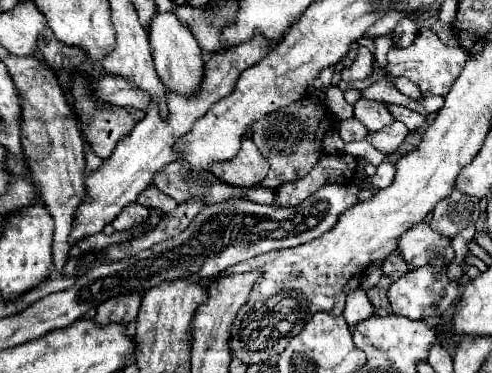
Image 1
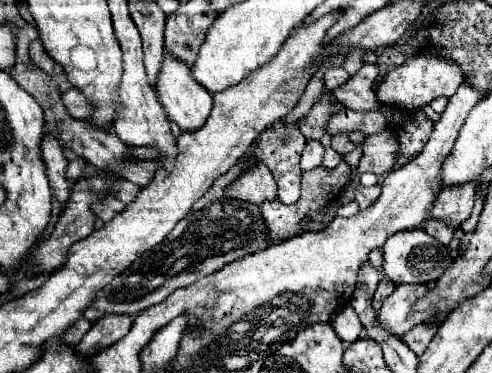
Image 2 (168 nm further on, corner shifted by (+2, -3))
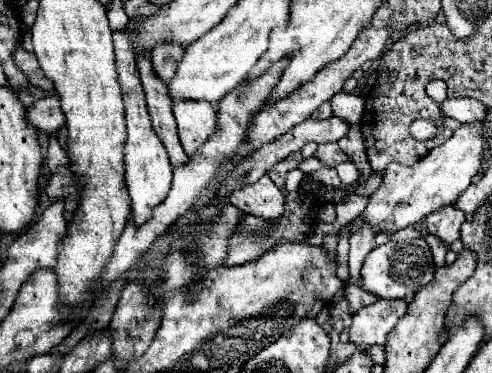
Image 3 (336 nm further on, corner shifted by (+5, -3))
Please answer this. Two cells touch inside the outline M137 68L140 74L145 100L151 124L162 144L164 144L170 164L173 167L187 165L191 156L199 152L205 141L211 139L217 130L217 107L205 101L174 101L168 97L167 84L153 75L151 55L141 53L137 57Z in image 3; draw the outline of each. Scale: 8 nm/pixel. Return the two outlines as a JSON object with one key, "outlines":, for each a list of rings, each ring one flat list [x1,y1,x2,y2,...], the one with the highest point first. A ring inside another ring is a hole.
{"outlines":[[[141,53,137,57,137,68,145,93,151,124,167,150,171,166,187,165,190,157,184,152,179,140,176,119,172,113,173,102,168,97,167,84,153,75,149,53]],[[174,101,172,113,177,123,178,136,186,155,199,152,205,141,217,130,217,107,205,101]]]}

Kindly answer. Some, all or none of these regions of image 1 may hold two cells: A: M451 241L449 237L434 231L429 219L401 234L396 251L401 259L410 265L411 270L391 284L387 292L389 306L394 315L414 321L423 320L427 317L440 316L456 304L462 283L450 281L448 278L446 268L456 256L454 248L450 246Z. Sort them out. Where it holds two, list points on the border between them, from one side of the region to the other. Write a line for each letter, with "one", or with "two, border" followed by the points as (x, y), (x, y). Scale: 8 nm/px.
A: two, border (445, 268), (424, 264), (411, 269)

